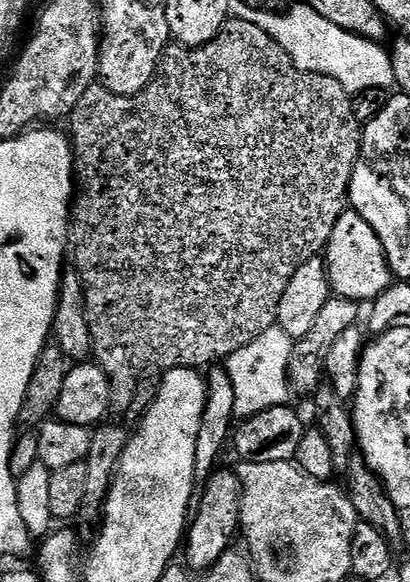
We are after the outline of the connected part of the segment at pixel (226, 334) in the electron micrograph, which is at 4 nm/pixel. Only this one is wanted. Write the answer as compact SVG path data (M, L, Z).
M229 18L222 26L219 34L209 44L203 44L197 48L169 47L164 53L164 59L160 62L160 71L157 72L156 77L148 83L144 92L139 92L136 96L119 96L97 82L86 90L86 94L82 94L82 98L78 98L78 106L74 106L70 117L70 123L72 123L70 143L74 157L74 180L78 187L74 192L74 207L70 217L68 243L70 245L71 263L72 260L76 263L75 275L79 276L86 294L86 318L90 322L94 360L112 382L112 406L110 412L113 417L124 418L120 416L126 415L131 410L132 403L136 400L136 391L140 388L140 380L146 379L147 376L156 378L175 368L207 369L217 362L227 361L228 357L233 356L238 350L242 350L242 346L254 342L266 330L277 327L278 306L282 302L282 294L286 294L286 286L290 286L290 278L294 278L294 274L298 274L298 266L306 266L306 262L317 259L327 249L330 234L334 234L334 222L338 222L338 218L342 218L342 214L349 207L348 187L360 157L360 141L362 139L362 125L354 114L352 102L353 97L346 91L342 82L322 74L300 71L296 67L296 63L290 58L287 50L274 38L270 38L270 34L266 34L266 30L262 30L257 26L255 19L252 18L248 18L248 20Z

